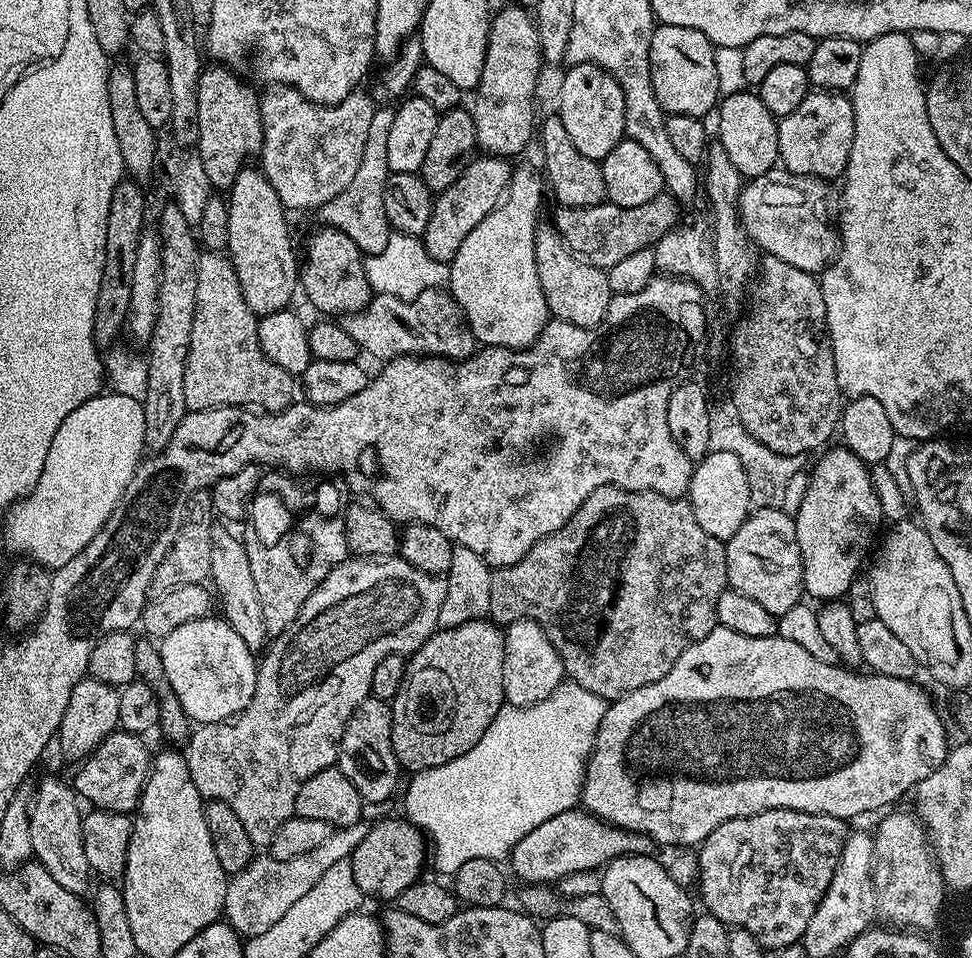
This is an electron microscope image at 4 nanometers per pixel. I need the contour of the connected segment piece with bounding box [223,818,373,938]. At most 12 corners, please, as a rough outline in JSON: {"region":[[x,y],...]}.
{"region":[[333,829],[301,857],[253,857],[223,915],[244,938],[270,930],[372,829]]}

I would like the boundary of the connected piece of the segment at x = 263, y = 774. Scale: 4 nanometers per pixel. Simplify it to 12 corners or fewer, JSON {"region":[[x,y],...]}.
{"region":[[344,560],[182,755],[253,846],[337,763],[374,666],[437,631],[448,581]]}

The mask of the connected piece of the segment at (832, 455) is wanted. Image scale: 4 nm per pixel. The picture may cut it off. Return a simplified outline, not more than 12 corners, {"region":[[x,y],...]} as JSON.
{"region":[[821,451],[794,517],[804,591],[847,597],[881,531],[874,476]]}

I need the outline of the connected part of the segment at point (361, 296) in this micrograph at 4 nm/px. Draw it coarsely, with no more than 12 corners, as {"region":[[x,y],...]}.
{"region":[[320,226],[298,284],[320,311],[360,312],[374,293],[358,245]]}

